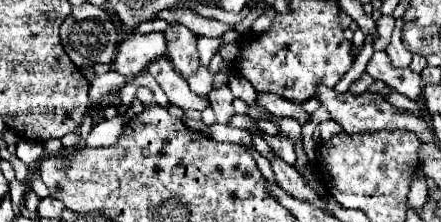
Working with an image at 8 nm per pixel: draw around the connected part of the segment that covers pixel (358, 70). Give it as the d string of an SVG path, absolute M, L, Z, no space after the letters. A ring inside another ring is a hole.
M366 35L365 45L362 47L359 54L354 58L350 70L342 77L342 79L334 87L334 89L337 92L347 92L351 84L365 72L366 66L374 52L372 42L372 37Z

